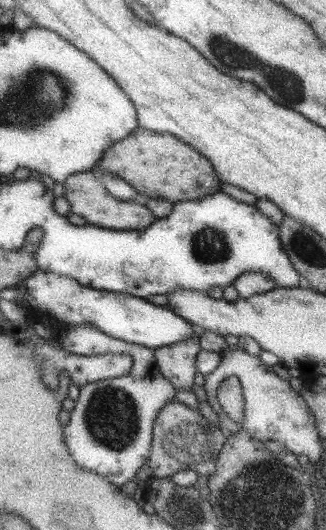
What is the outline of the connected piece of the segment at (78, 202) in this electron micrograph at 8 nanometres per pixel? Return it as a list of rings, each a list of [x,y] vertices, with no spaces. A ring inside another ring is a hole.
[[[90,170],[71,174],[64,180],[63,186],[63,198],[67,204],[70,204],[70,211],[82,217],[88,224],[116,231],[142,231],[142,228],[150,226],[157,220],[157,217],[146,206],[140,206],[133,201],[117,200],[110,196],[97,180],[96,174]]]

